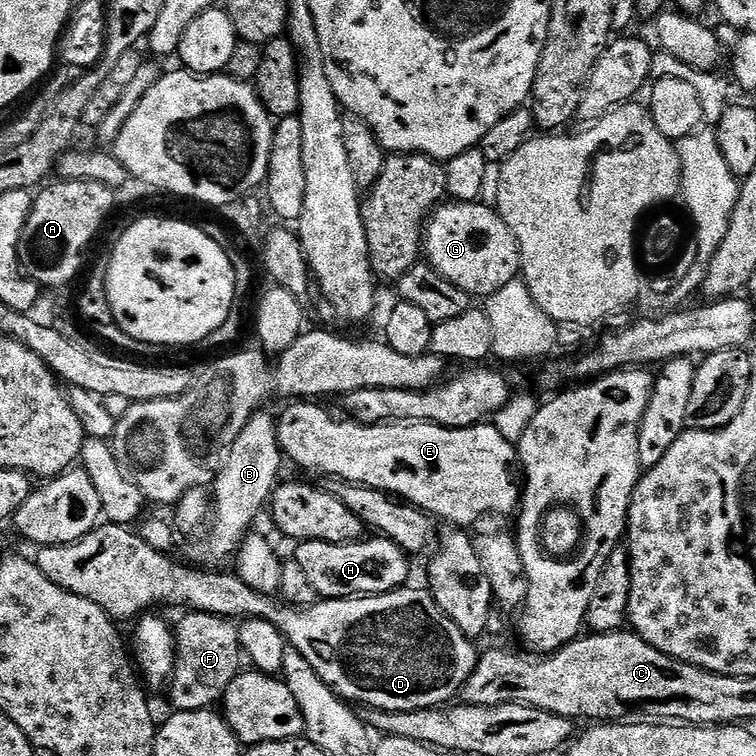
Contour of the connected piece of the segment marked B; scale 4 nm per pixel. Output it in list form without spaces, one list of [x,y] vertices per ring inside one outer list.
[[[261,410],[256,412],[250,418],[250,422],[243,427],[243,431],[235,439],[234,446],[228,452],[228,456],[217,472],[216,479],[212,484],[212,525],[208,534],[207,542],[196,542],[188,550],[190,556],[189,561],[198,566],[220,566],[220,564],[226,560],[231,561],[237,552],[240,550],[240,546],[244,543],[246,537],[251,531],[250,527],[262,508],[267,507],[267,504],[271,501],[272,494],[276,490],[280,478],[280,468],[284,463],[284,455],[280,448],[280,435],[279,435],[279,423],[273,416],[268,413],[268,410]]]

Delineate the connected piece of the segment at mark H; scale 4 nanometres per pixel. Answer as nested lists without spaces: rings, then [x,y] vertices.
[[[380,534],[373,540],[361,538],[349,544],[302,540],[295,545],[294,558],[314,585],[317,597],[326,600],[347,600],[353,596],[377,596],[403,588],[409,583],[410,556],[394,541]]]

